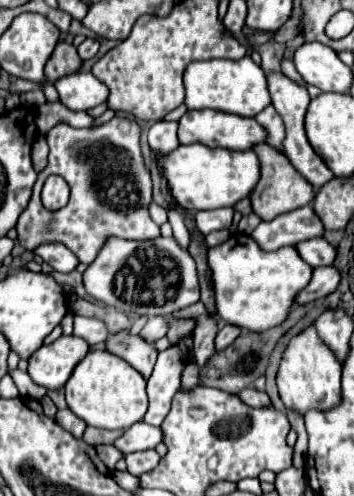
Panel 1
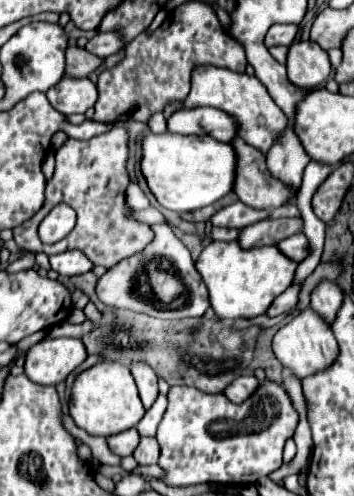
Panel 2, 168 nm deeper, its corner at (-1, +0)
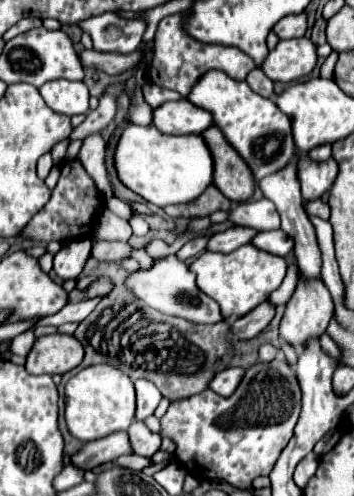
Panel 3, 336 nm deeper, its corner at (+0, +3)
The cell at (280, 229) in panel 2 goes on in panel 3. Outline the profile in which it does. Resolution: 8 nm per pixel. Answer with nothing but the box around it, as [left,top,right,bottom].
[207,227,259,253]

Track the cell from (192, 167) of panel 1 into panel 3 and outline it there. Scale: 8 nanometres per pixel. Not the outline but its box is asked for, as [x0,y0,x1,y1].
[115,125,213,207]

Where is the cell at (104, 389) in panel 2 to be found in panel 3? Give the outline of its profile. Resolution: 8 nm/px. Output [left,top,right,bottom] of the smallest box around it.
[65,365,135,441]

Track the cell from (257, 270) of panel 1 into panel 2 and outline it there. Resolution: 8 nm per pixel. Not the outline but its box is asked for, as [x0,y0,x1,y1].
[196,242,296,320]

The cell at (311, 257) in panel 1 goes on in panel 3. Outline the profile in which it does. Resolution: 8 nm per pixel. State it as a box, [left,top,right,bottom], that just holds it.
[251,229,293,257]

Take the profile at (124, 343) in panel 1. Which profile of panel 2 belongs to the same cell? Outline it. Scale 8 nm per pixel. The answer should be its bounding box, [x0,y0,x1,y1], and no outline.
[130,362,158,410]

